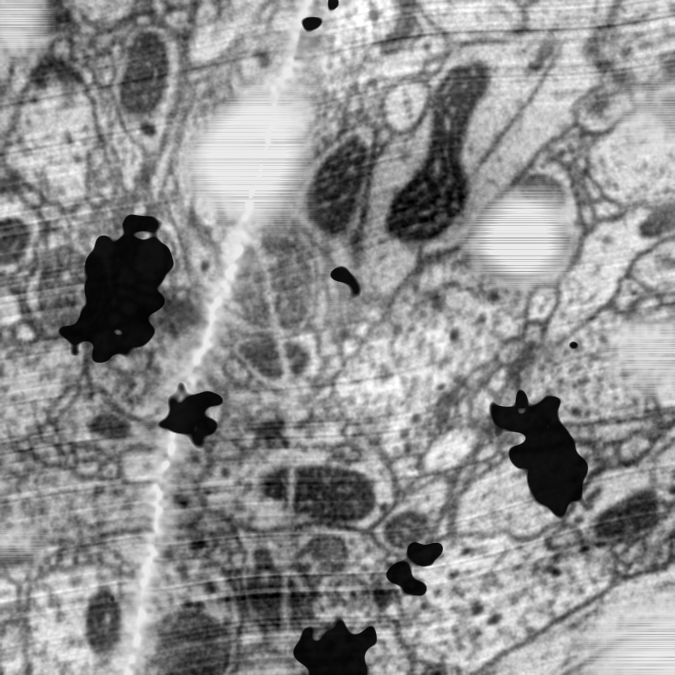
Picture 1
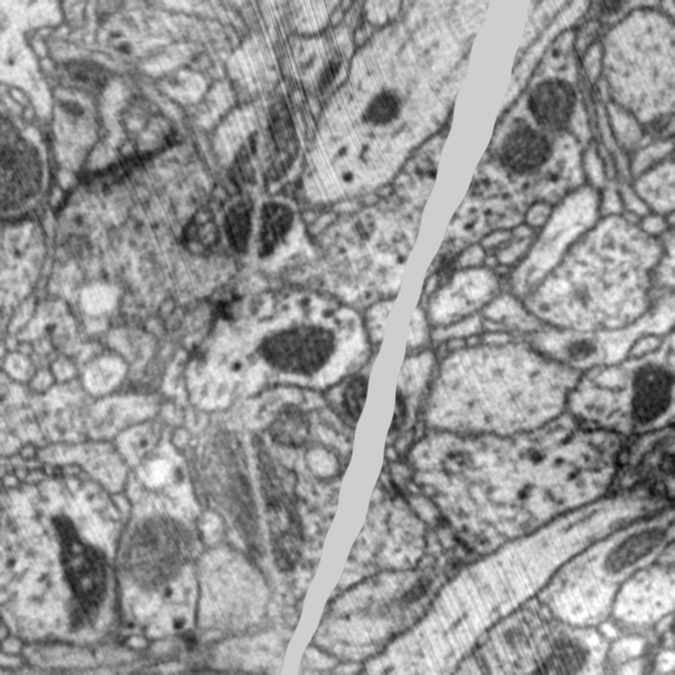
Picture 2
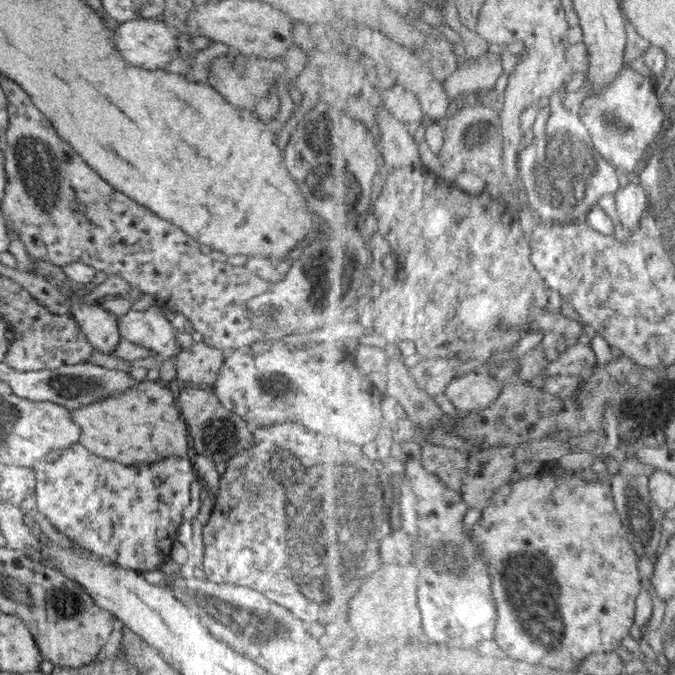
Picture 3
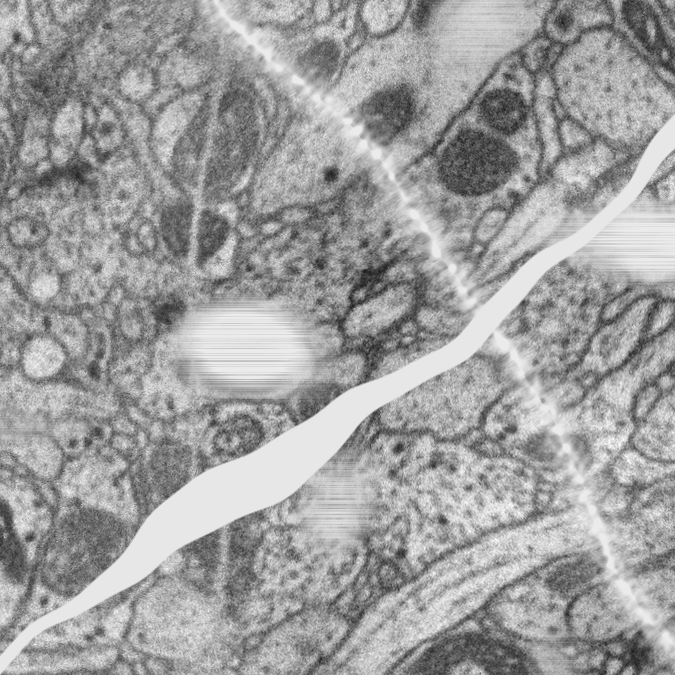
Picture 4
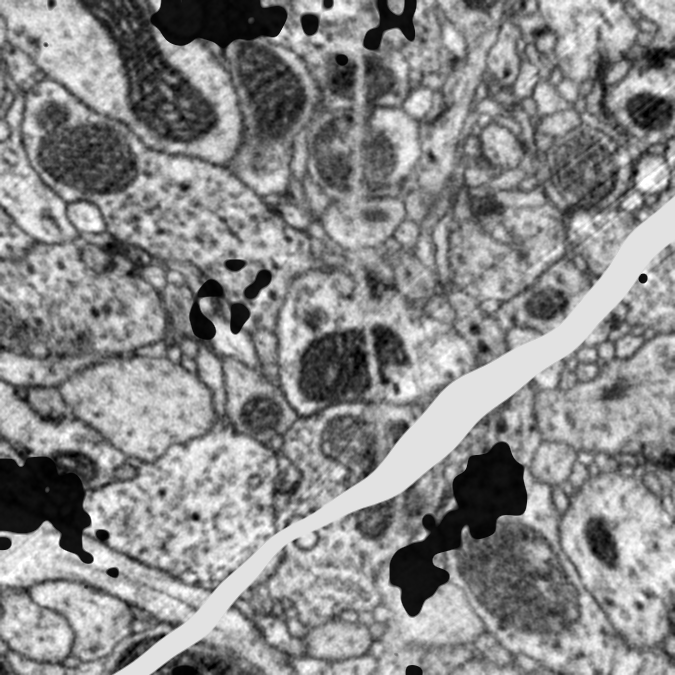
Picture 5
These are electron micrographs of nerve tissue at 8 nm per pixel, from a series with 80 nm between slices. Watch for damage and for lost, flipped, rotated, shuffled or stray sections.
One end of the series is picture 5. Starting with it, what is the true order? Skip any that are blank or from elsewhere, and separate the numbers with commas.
5, 1, 4, 2, 3

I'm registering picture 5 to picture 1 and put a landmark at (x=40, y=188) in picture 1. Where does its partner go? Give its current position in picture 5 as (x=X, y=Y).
(x=604, y=68)

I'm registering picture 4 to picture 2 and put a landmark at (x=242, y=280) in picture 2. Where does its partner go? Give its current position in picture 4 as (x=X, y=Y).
(x=184, y=295)

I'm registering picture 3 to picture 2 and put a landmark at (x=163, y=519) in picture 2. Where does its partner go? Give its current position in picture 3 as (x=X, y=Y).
(x=436, y=532)

